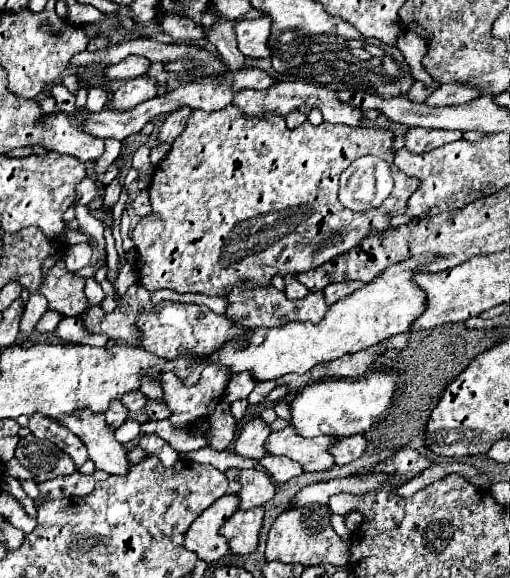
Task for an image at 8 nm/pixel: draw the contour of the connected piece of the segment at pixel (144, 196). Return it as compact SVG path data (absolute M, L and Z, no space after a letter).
M140 191L138 197L132 203L132 209L136 215L148 215L150 213L150 201L148 201L148 193Z

